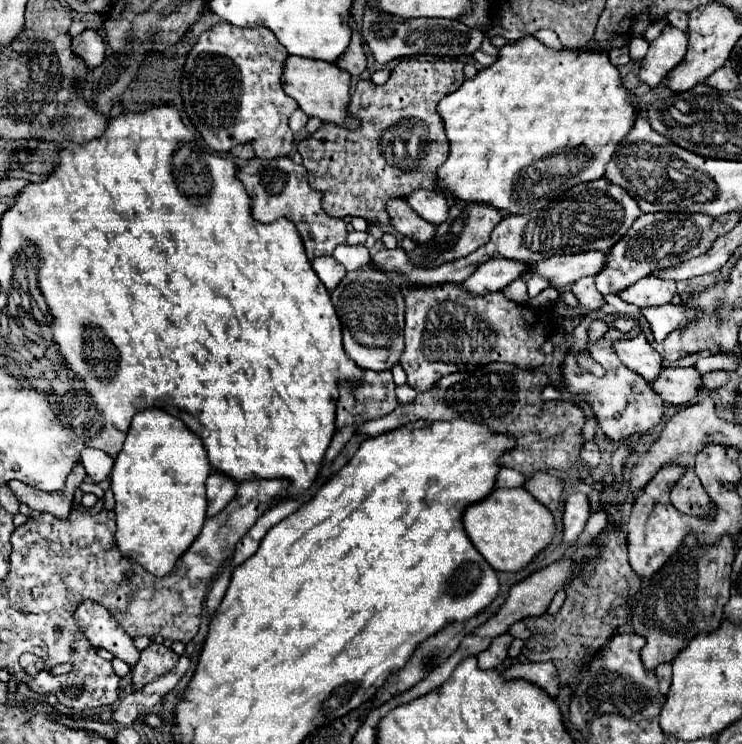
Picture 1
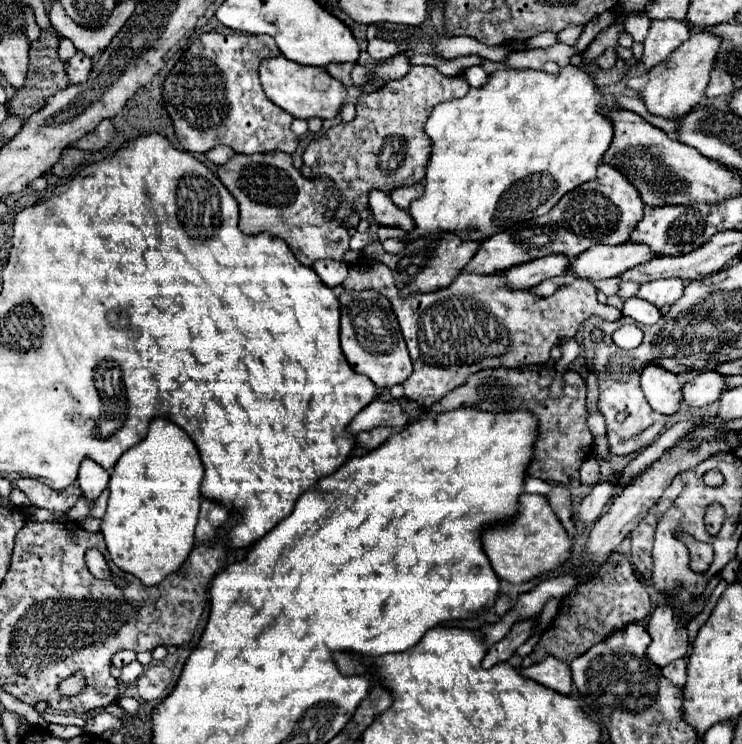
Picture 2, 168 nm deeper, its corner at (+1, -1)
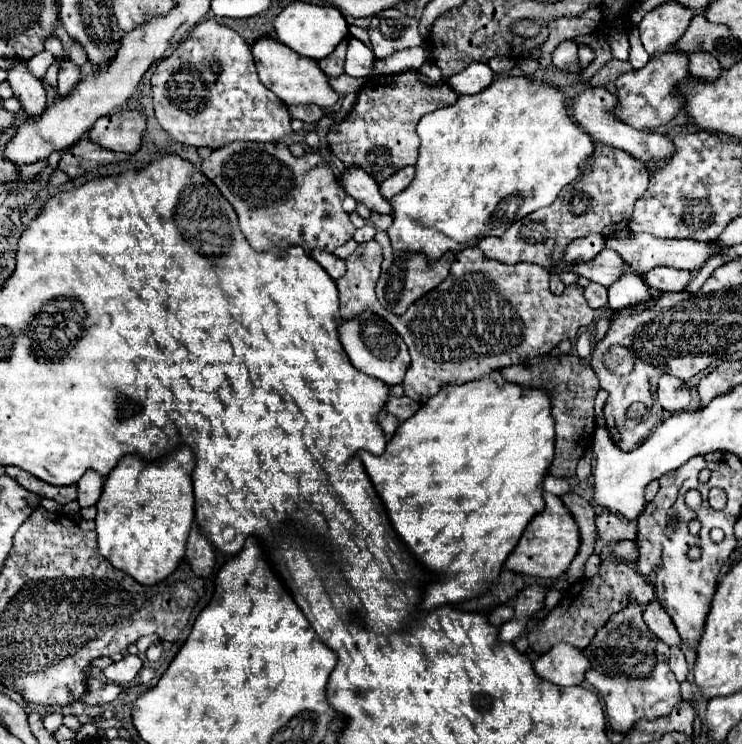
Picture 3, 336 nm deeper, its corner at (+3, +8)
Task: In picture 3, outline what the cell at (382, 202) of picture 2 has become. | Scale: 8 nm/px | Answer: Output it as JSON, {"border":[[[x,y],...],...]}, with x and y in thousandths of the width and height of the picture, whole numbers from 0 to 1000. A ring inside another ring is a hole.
{"border":[[[469,224],[461,233],[458,246],[461,246],[461,254],[466,254],[472,265],[477,265],[482,273],[491,273],[499,284],[528,286],[526,273],[509,257],[509,246],[485,224]]]}

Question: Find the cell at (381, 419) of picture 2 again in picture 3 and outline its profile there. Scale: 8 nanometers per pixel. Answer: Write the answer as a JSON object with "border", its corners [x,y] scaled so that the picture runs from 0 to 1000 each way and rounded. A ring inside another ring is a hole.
{"border":[[[526,534],[518,547],[520,547],[523,555],[534,558],[539,566],[547,566],[566,550],[566,542],[558,542],[555,536],[547,536],[547,534],[539,534],[539,536],[536,534]]]}

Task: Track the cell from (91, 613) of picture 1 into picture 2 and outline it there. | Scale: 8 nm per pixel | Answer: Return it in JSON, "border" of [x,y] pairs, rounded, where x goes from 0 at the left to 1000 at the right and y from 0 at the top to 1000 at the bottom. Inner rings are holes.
{"border":[[[175,890],[175,892],[170,892],[170,895],[164,898],[164,909],[162,909],[162,914],[164,914],[167,919],[183,917],[186,909],[189,909],[191,903],[194,903],[194,895],[191,895],[189,890]]]}

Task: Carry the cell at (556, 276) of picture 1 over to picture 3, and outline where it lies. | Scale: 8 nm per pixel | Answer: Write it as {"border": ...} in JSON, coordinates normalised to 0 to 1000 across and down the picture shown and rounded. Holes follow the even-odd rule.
{"border":[[[846,313],[841,319],[822,319],[817,324],[817,332],[825,332],[836,340],[836,345],[849,356],[854,359],[863,370],[871,370],[871,364],[887,359],[887,356],[900,356],[900,359],[911,359],[911,362],[927,362],[927,364],[935,364],[935,362],[946,362],[951,356],[951,351],[962,343],[976,343],[978,335],[970,332],[968,324],[960,324],[960,327],[941,327],[935,321],[887,321],[887,319],[879,319],[873,313]]]}

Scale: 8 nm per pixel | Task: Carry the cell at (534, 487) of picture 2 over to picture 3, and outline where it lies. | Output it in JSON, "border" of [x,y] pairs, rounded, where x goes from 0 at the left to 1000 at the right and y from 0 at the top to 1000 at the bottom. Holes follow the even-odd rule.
{"border":[[[739,638],[739,641],[733,644],[733,660],[757,668],[757,665],[763,665],[763,660],[774,660],[774,657],[768,655],[768,649],[765,649],[763,644],[752,644],[752,641]]]}

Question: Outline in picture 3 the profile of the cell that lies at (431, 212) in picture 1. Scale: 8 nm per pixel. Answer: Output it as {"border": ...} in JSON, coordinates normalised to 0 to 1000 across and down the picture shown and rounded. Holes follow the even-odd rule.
{"border":[[[544,224],[544,227],[534,230],[534,235],[531,235],[531,238],[520,241],[520,243],[512,249],[515,265],[528,267],[534,259],[544,257],[544,254],[553,249],[553,243],[555,243],[555,241],[558,241],[558,224]]]}

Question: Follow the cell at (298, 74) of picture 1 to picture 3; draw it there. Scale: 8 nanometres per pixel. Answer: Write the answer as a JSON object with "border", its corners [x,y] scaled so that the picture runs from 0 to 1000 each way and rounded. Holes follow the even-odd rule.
{"border":[[[348,50],[340,58],[340,77],[356,117],[361,117],[385,141],[429,141],[434,147],[458,136],[458,128],[442,114],[442,103],[429,93],[429,85],[415,77],[404,77],[369,50]]]}

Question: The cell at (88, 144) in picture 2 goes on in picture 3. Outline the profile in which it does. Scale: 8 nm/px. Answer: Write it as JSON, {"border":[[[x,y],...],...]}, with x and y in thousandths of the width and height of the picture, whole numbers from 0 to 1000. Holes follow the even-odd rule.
{"border":[[[167,147],[154,155],[135,157],[119,176],[119,187],[148,200],[183,206],[197,176],[197,155],[186,147]]]}

